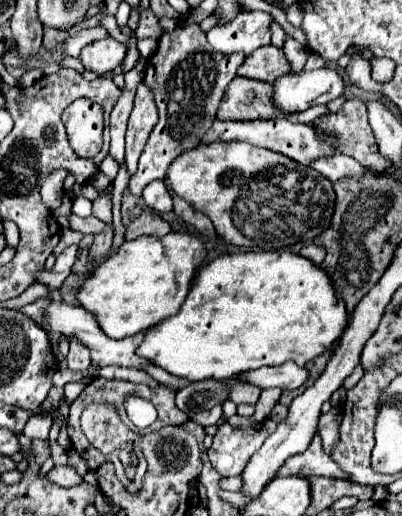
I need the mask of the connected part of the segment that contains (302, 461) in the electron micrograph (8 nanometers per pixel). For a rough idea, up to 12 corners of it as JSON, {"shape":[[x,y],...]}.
{"shape":[[318,433],[310,449],[290,457],[276,477],[348,475],[322,451]]}

